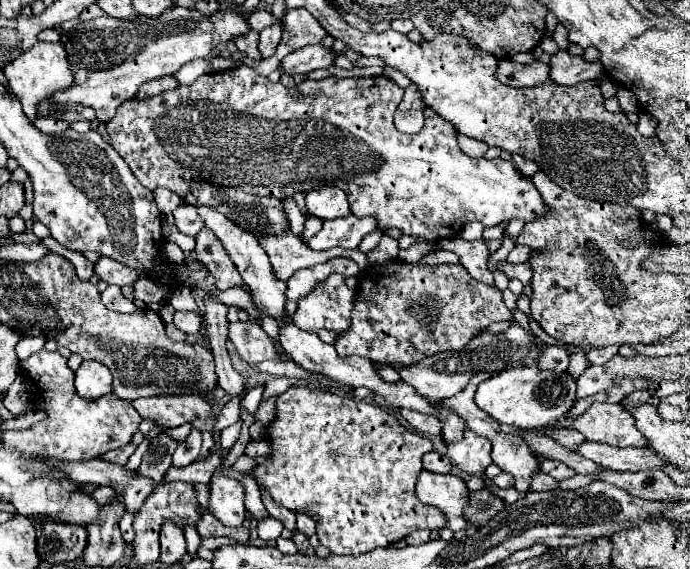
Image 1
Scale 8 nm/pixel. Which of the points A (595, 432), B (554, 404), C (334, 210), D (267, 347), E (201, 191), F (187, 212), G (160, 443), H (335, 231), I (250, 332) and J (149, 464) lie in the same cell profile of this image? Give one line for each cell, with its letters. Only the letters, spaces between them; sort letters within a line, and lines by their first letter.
A
B
C
D I
E
F
G J
H

